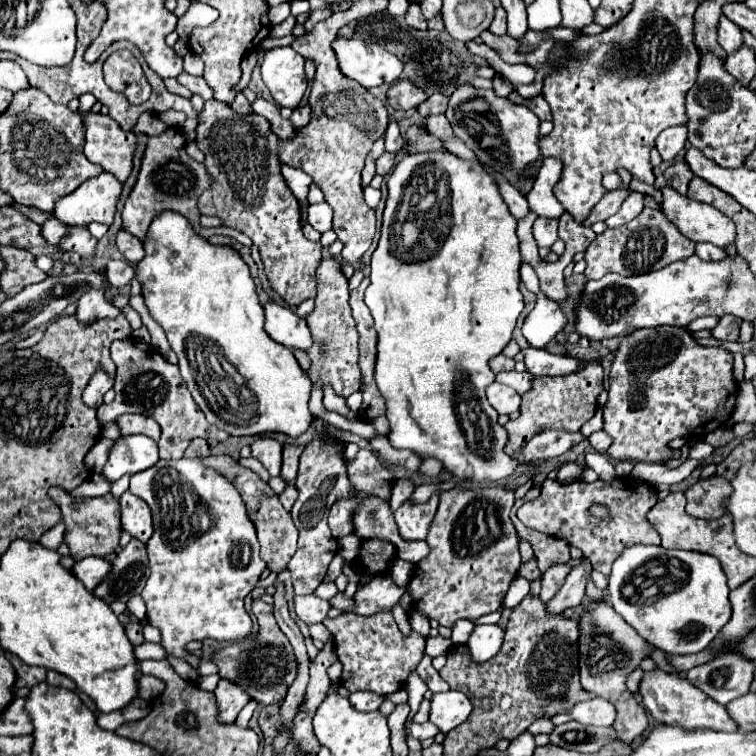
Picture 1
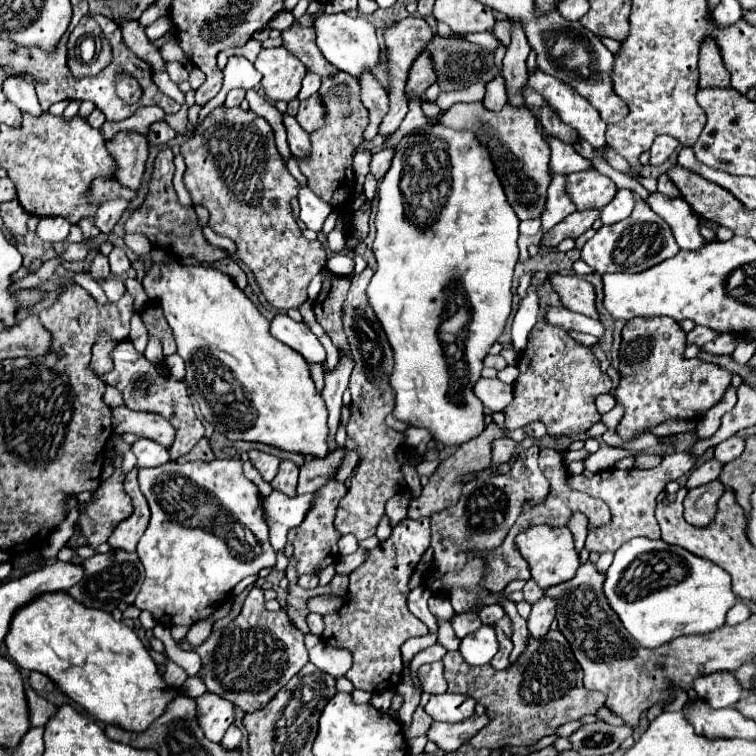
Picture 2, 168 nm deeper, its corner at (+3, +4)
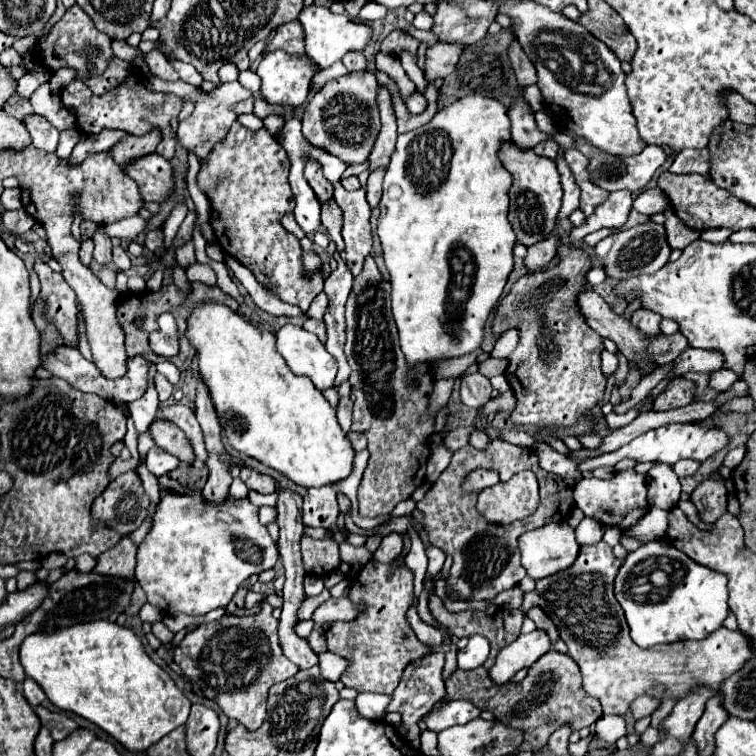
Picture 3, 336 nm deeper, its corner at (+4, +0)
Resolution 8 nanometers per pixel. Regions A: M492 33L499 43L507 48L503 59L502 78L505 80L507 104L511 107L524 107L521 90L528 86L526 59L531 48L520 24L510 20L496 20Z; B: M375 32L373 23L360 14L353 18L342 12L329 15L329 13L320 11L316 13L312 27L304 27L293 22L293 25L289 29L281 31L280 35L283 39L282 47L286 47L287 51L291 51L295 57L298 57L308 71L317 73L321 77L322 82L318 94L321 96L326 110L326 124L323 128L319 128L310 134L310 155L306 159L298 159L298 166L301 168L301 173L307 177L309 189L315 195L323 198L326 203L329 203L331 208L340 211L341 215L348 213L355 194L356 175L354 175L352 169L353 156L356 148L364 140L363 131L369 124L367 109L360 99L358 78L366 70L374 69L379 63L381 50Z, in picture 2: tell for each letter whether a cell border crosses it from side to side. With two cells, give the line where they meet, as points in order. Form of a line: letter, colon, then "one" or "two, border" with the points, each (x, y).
A: two, border (512, 22), (510, 42), (507, 48)
B: two, border (312, 25), (315, 33), (315, 43), (320, 53), (331, 64), (357, 78)

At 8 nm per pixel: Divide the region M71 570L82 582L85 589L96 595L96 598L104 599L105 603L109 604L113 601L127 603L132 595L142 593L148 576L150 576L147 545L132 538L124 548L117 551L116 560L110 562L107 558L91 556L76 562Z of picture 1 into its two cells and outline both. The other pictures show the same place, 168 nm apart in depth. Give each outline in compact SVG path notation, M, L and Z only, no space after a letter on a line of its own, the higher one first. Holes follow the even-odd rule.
M132 538L124 548L117 551L116 560L111 561L111 563L112 571L101 580L100 584L97 584L96 588L93 588L92 594L100 600L104 599L105 603L109 604L113 601L127 603L132 595L141 594L148 576L150 576L147 545L136 538Z
M91 556L76 562L71 570L85 589L92 592L93 588L112 571L112 563L107 558Z

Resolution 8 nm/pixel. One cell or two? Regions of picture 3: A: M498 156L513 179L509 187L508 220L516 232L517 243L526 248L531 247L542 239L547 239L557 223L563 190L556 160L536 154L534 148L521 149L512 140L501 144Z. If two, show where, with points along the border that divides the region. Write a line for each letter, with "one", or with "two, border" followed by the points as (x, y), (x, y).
A: one

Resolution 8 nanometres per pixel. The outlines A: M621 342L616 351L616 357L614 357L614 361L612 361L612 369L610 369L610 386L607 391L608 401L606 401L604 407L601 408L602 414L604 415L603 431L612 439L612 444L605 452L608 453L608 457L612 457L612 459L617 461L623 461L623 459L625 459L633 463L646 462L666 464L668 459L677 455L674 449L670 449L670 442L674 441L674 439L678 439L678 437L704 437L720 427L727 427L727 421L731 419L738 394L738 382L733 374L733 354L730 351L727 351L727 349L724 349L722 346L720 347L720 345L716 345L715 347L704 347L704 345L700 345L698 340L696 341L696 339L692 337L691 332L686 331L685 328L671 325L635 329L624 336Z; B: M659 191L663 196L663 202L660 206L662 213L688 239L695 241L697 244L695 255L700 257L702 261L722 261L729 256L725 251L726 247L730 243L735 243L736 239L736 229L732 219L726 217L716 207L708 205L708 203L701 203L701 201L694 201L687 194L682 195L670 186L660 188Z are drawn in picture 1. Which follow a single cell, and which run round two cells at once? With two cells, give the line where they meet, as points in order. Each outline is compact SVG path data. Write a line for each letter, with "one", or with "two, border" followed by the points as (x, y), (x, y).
A: one
B: two, border (696, 243), (707, 241), (725, 249)

